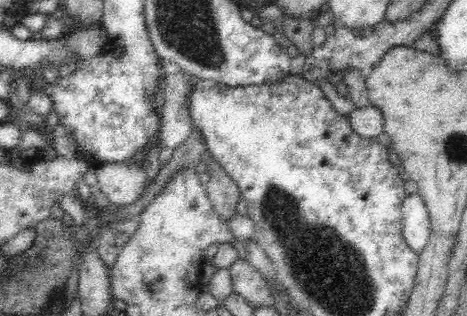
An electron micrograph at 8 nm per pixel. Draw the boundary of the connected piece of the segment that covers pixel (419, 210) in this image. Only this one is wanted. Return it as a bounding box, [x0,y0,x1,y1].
[400,195,431,253]

